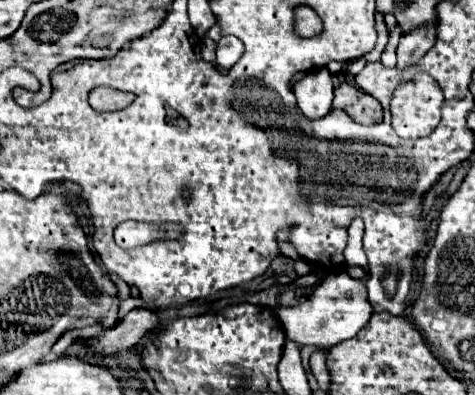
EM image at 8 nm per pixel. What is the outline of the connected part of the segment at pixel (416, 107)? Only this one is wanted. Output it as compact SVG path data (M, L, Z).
M416 74L412 82L396 88L392 98L392 128L400 138L428 136L440 122L442 90L428 74Z

